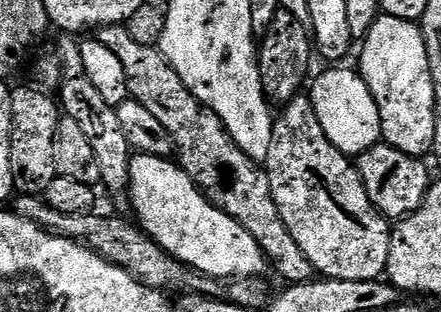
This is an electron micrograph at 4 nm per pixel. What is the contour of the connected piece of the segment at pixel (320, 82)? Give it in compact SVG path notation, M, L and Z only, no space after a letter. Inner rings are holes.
M330 67L327 73L322 73L313 81L308 89L308 96L312 107L316 111L316 119L320 119L320 127L324 127L324 135L328 135L331 143L339 151L351 159L357 159L361 153L368 151L373 145L383 140L382 124L380 123L380 111L376 107L376 99L368 87L368 83L362 78L361 72L350 69L338 69L342 67Z

